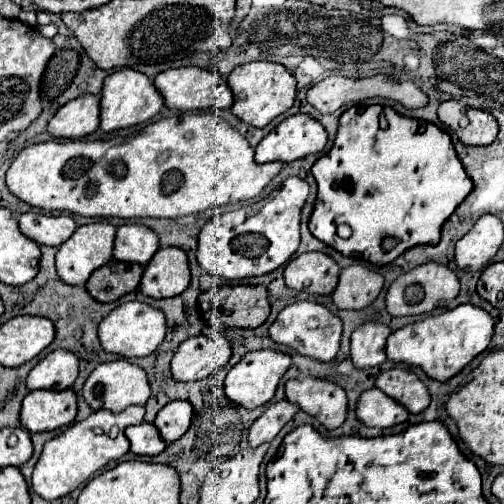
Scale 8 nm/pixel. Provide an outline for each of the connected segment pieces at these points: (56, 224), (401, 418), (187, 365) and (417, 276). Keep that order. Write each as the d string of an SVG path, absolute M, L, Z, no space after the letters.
M27 212L19 218L19 228L25 236L33 238L37 244L61 246L77 228L71 216L51 216Z
M379 388L363 392L363 398L359 398L357 404L357 418L367 426L389 428L399 422L405 422L407 416L409 416L407 408L401 406L391 396L383 394Z
M193 336L179 344L173 360L171 372L179 382L201 380L213 374L217 368L225 366L231 358L231 342L225 336Z
M427 262L421 264L419 268L413 268L411 272L399 276L399 280L395 280L387 292L387 312L391 316L407 316L407 314L423 314L423 312L431 312L437 306L445 306L447 302L451 302L453 298L457 298L461 290L459 278L457 274L437 262Z

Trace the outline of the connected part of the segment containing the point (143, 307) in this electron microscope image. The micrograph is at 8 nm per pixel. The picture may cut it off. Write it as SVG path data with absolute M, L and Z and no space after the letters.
M133 300L119 304L101 324L99 324L99 340L107 352L125 356L125 358L141 358L149 356L157 350L157 346L165 340L167 320L159 308L153 308L145 302Z

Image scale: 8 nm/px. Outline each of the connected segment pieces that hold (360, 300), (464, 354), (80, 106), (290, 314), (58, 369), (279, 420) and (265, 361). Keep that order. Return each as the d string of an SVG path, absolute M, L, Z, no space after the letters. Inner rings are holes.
M351 264L341 270L339 284L333 290L331 298L337 308L345 310L361 310L367 308L381 292L383 276L373 272L363 264Z
M459 304L457 308L447 310L439 316L427 316L423 322L415 322L395 330L387 338L387 358L419 366L429 378L447 382L489 346L493 328L495 324L489 312L473 304Z
M83 94L63 104L49 120L49 132L55 138L83 138L99 128L99 96Z
M295 302L295 304L285 306L279 312L277 320L269 328L269 336L277 344L295 348L301 356L309 356L309 358L317 358L317 360L329 362L329 360L335 358L335 354L339 350L341 330L343 330L341 320L331 310L327 310L323 304L317 304L317 302ZM327 326L333 328L333 334L325 334Z
M53 350L27 376L29 390L65 390L79 374L79 360L69 350Z
M281 400L271 404L263 416L259 416L255 420L255 424L249 428L249 446L257 448L263 442L271 442L279 430L299 412L299 406L289 402L289 400Z
M275 350L249 352L229 370L227 380L225 380L225 394L235 404L243 404L243 408L263 406L275 396L277 384L289 366L291 366L291 356L285 352L275 352Z

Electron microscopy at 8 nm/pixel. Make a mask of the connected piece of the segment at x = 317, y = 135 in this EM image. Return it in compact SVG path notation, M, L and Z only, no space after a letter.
M295 114L271 130L255 148L255 160L293 162L307 154L321 152L327 144L327 132L319 120L307 114Z

